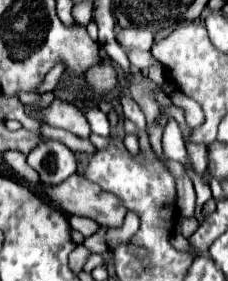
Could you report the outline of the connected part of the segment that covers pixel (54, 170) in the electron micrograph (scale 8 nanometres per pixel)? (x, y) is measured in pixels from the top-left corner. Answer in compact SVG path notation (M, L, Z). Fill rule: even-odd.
M58 141L40 143L34 151L30 151L28 165L40 175L44 185L58 185L78 169L74 153Z

